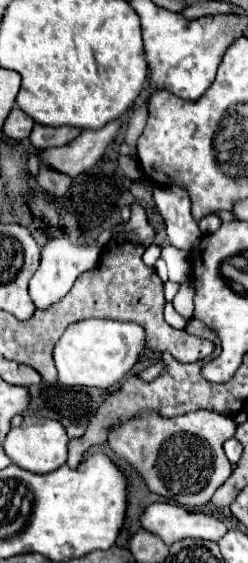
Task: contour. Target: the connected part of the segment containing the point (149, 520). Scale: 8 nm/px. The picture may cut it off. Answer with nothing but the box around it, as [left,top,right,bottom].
[141,503,227,545]

